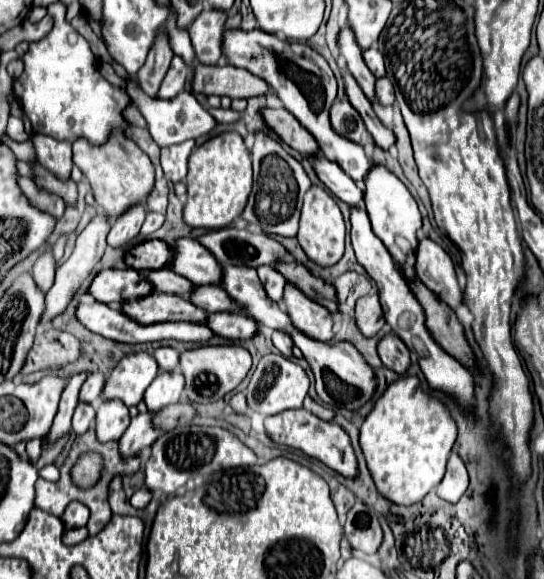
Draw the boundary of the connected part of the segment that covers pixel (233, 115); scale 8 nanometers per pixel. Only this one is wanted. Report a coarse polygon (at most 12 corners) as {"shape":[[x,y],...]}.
{"shape":[[207,107],[219,123],[235,123],[241,113],[231,109],[211,109]]}

